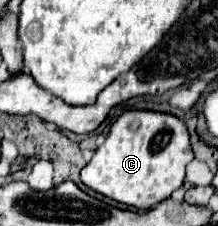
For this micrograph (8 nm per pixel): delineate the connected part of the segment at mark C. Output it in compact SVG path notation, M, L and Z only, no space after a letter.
M126 111L114 121L104 145L96 149L80 179L90 189L118 203L152 209L182 187L186 165L192 159L190 133L180 117L160 111Z

